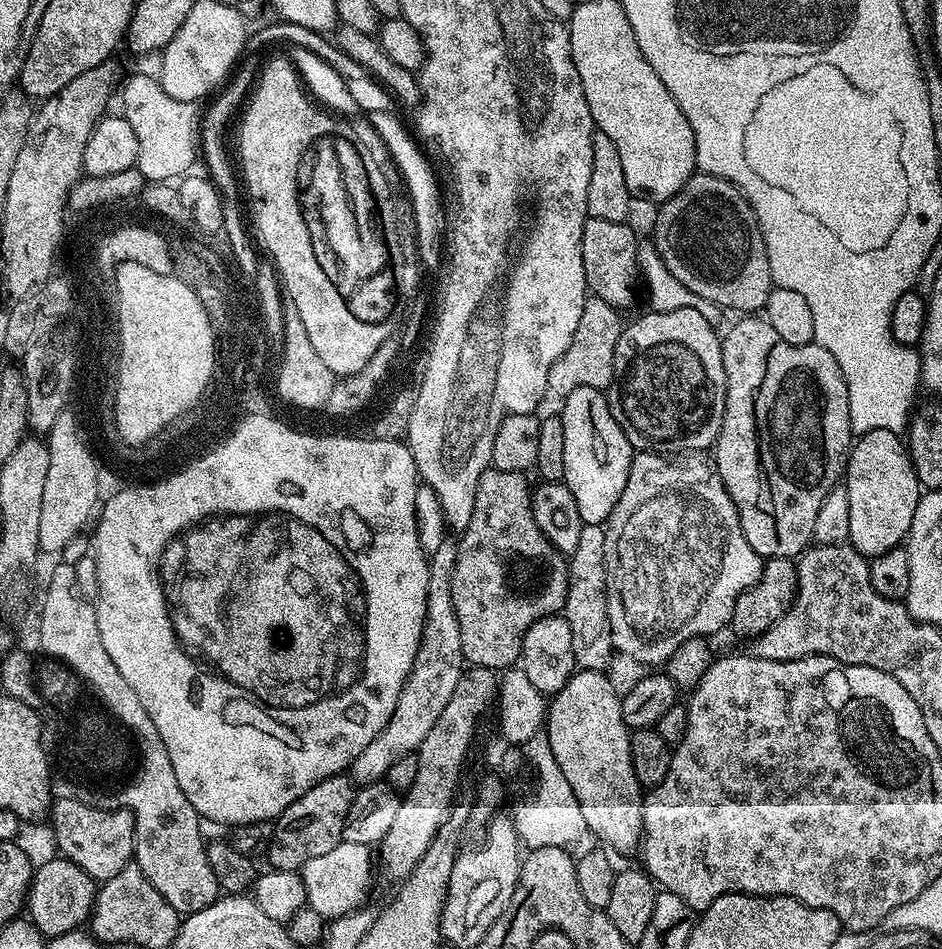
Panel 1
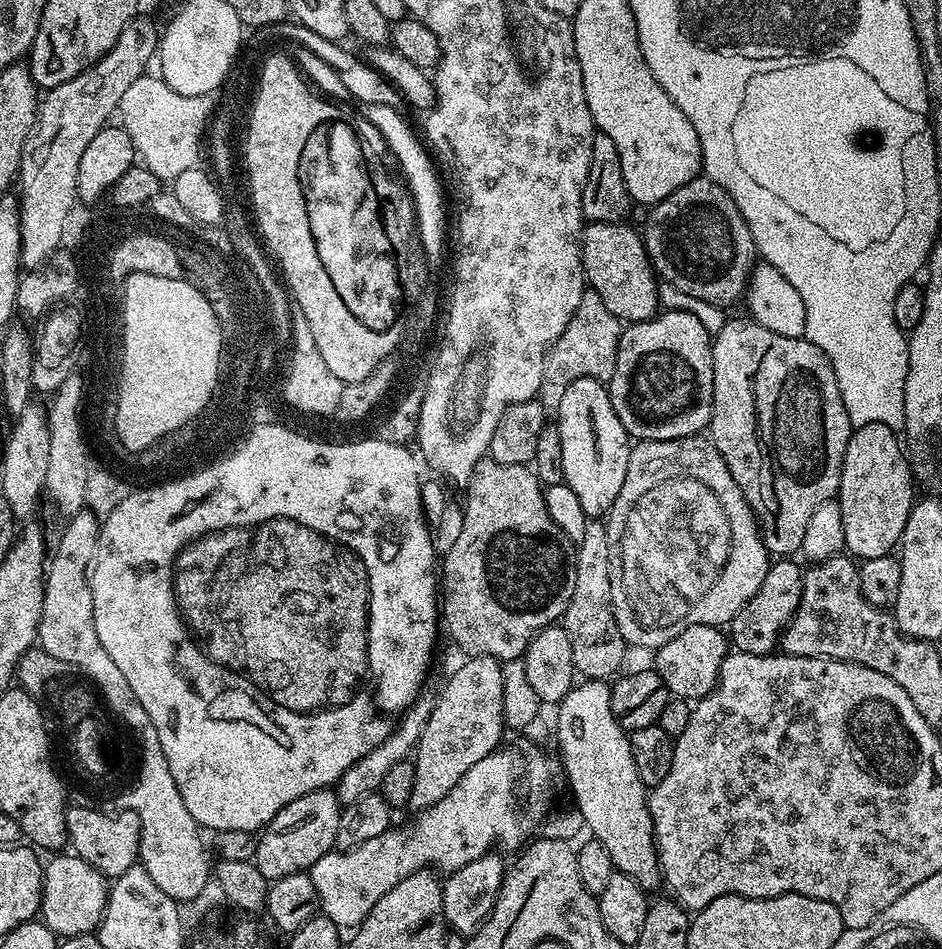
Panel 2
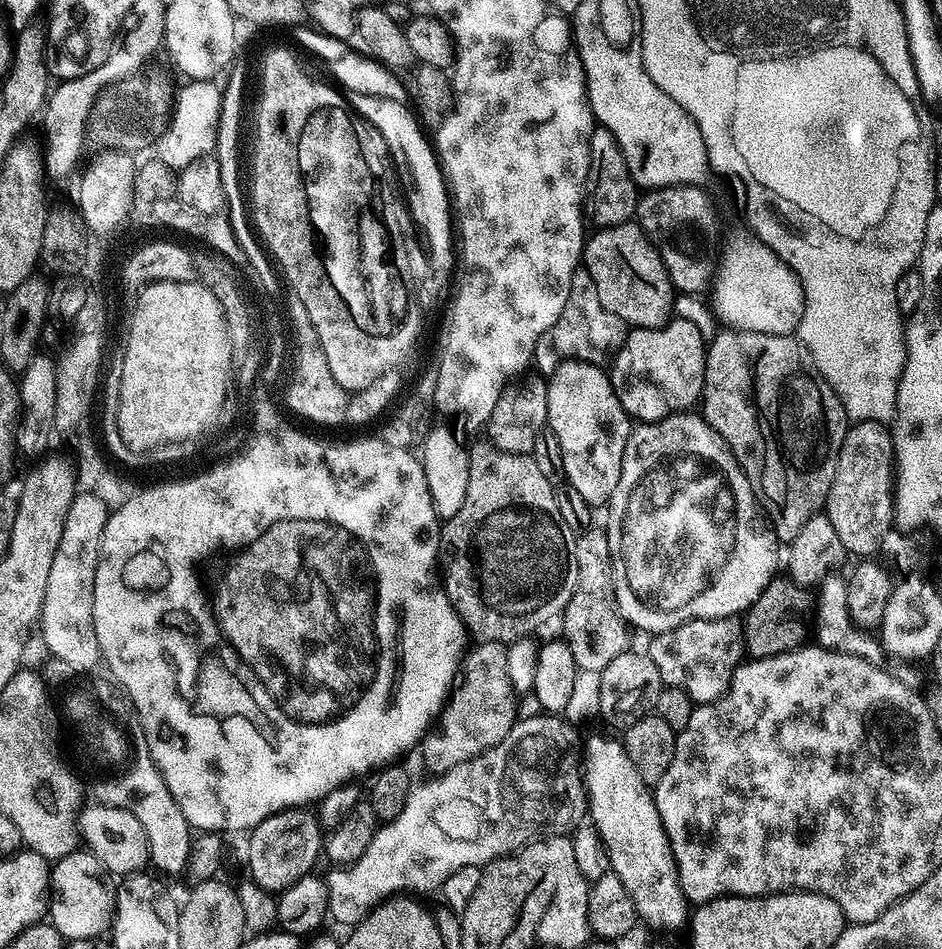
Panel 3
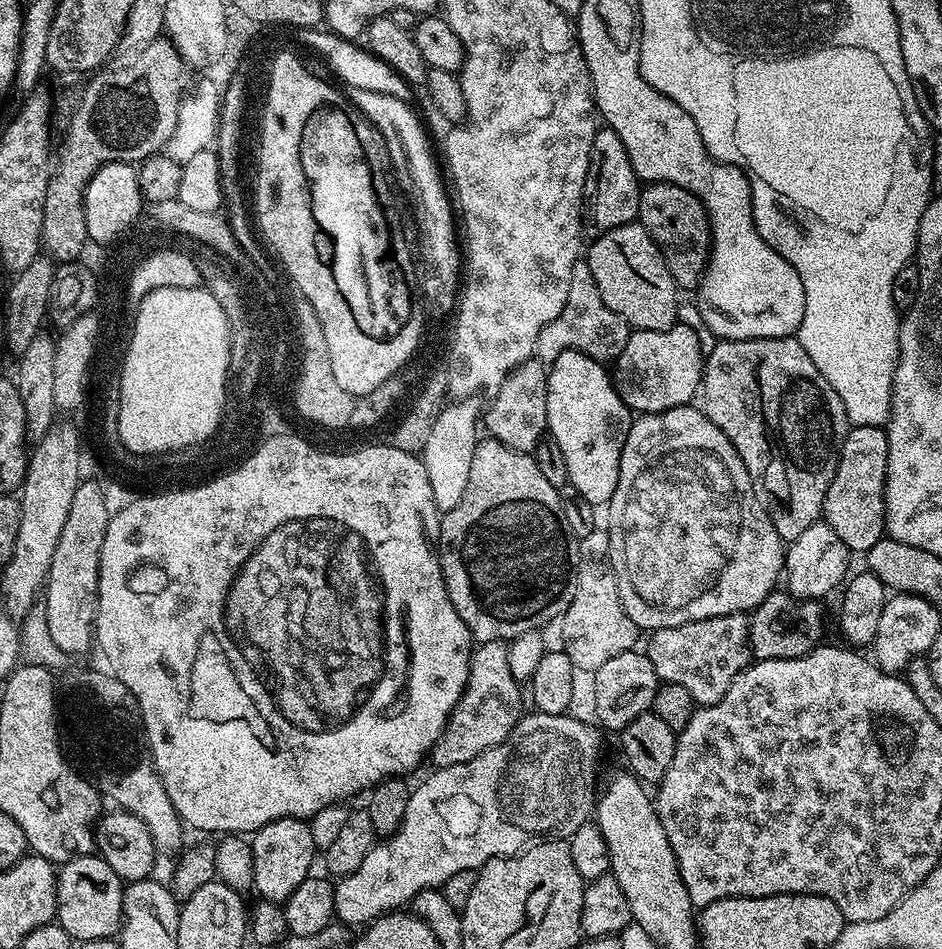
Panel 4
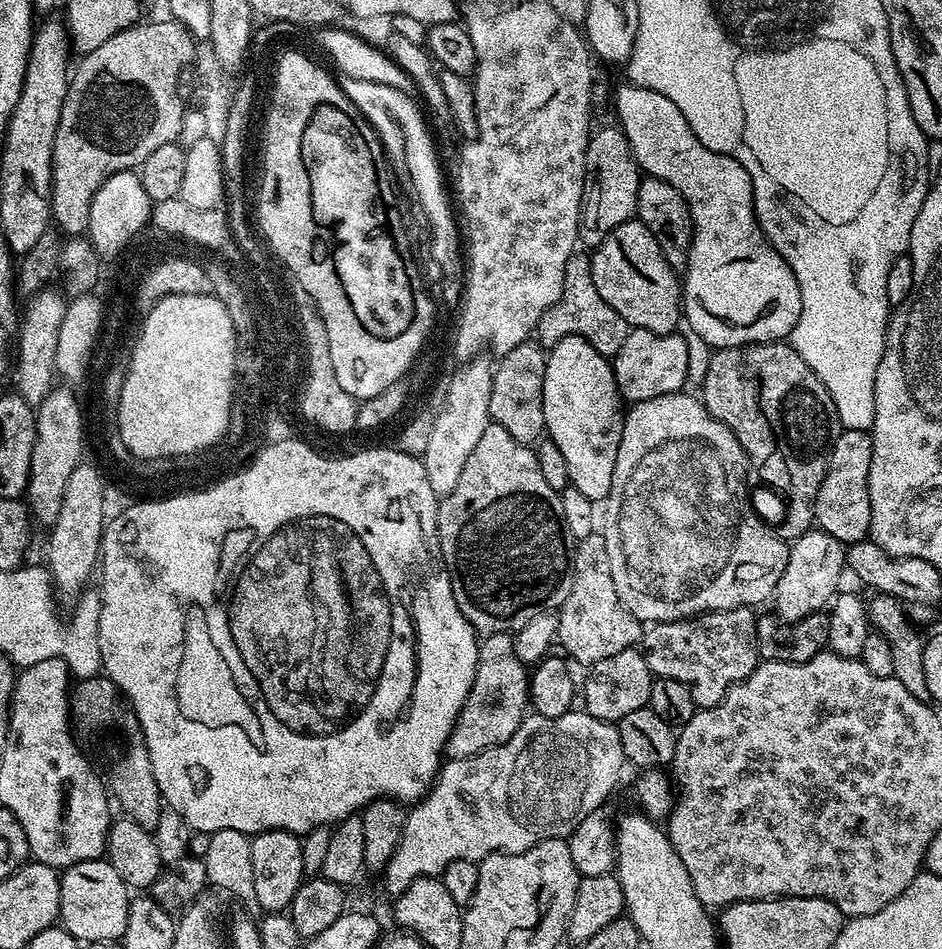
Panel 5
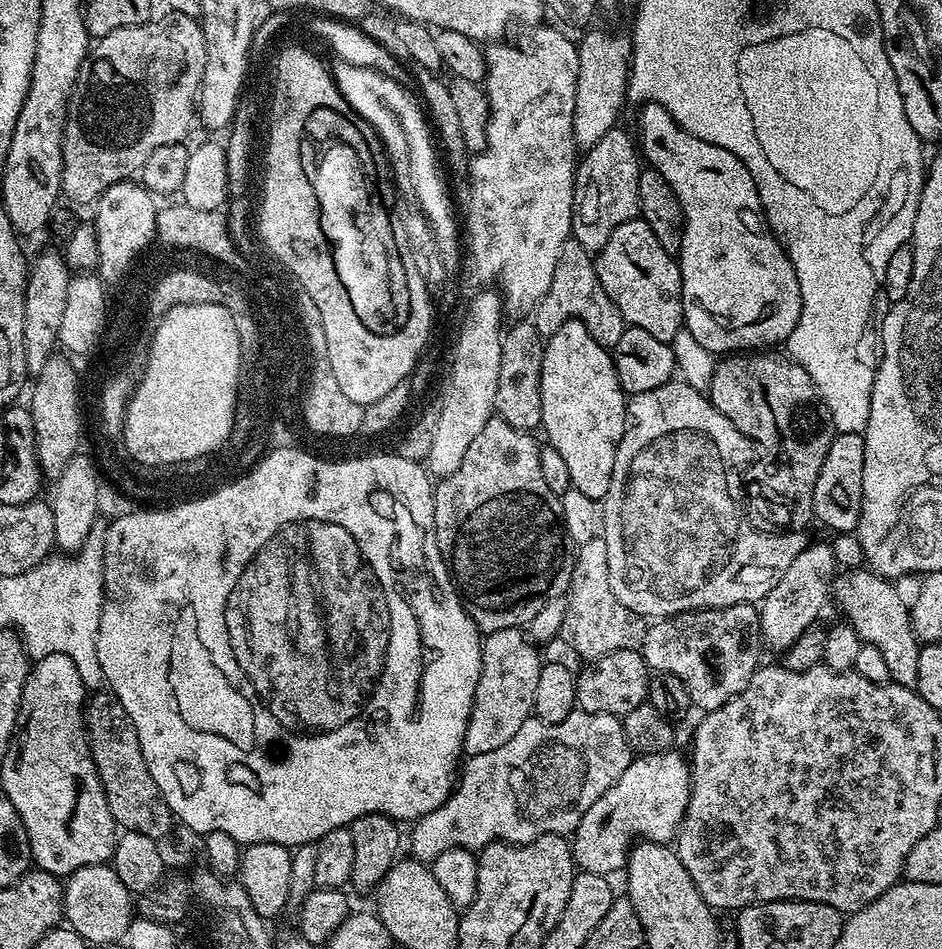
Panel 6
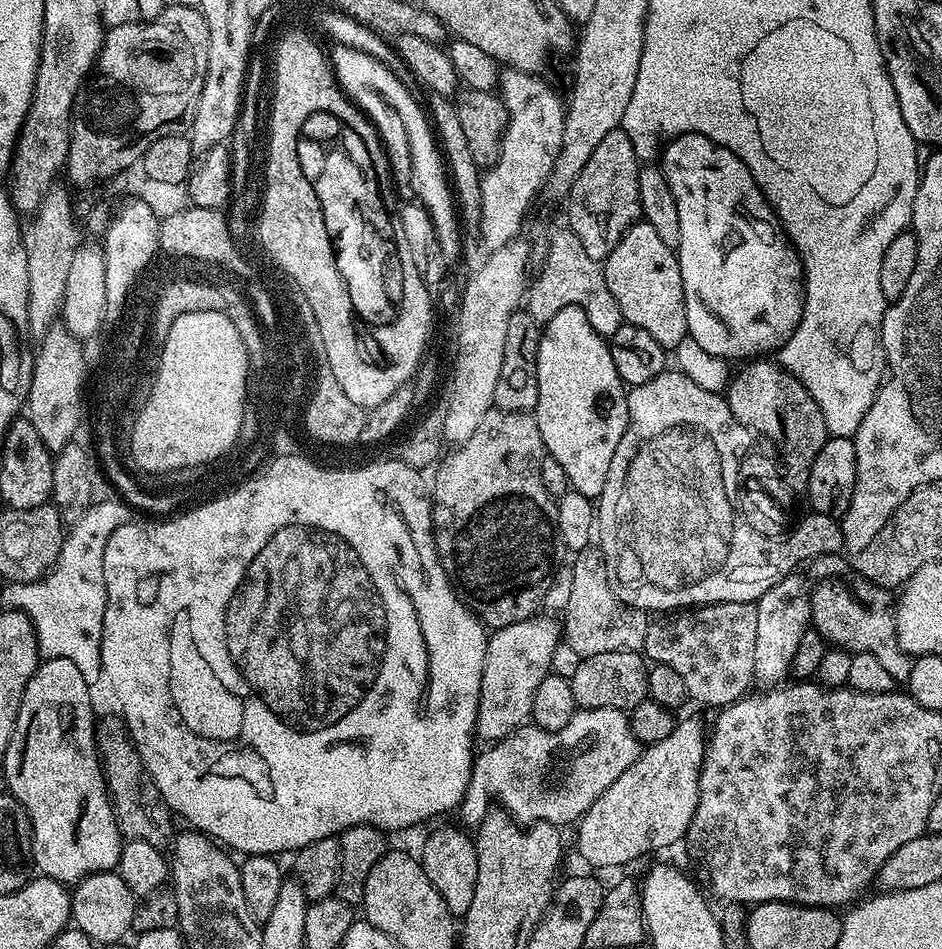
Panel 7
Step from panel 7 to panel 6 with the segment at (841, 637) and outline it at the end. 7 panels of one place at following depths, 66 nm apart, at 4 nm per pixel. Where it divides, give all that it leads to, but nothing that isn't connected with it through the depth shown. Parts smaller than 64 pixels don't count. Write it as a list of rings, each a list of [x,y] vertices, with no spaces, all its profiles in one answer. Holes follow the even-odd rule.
[[[848,570],[834,584],[834,604],[845,612],[847,624],[855,630],[861,642],[878,646],[886,661],[889,681],[903,688],[915,689],[918,682],[918,654],[922,642],[912,628],[909,601],[900,597],[897,585],[877,576],[871,570]]]

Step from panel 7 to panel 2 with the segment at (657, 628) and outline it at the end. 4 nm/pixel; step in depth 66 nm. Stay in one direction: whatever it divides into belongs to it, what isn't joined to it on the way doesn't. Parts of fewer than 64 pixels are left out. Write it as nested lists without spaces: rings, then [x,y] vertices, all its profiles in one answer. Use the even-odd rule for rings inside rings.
[[[695,624],[686,626],[682,634],[674,634],[670,642],[655,649],[654,670],[662,678],[673,697],[689,702],[701,700],[714,690],[720,677],[722,662],[730,655],[730,640],[715,624]]]

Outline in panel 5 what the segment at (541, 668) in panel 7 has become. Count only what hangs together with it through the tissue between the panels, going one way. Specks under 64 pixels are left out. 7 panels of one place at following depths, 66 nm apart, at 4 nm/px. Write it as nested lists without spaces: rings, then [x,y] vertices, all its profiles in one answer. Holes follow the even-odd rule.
[[[507,632],[490,634],[478,644],[478,662],[470,694],[458,714],[448,735],[446,756],[448,760],[461,760],[477,756],[482,750],[490,750],[510,738],[523,722],[530,708],[528,695],[529,669],[514,654],[514,642]]]

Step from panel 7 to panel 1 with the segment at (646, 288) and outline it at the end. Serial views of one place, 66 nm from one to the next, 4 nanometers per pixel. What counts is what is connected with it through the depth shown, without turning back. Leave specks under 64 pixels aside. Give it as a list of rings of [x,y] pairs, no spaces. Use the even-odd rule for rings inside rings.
[[[587,219],[582,230],[582,266],[586,270],[588,292],[610,302],[618,310],[625,310],[632,304],[636,292],[632,283],[638,280],[636,265],[636,247],[638,236],[628,229],[627,223],[606,222],[605,220]]]

